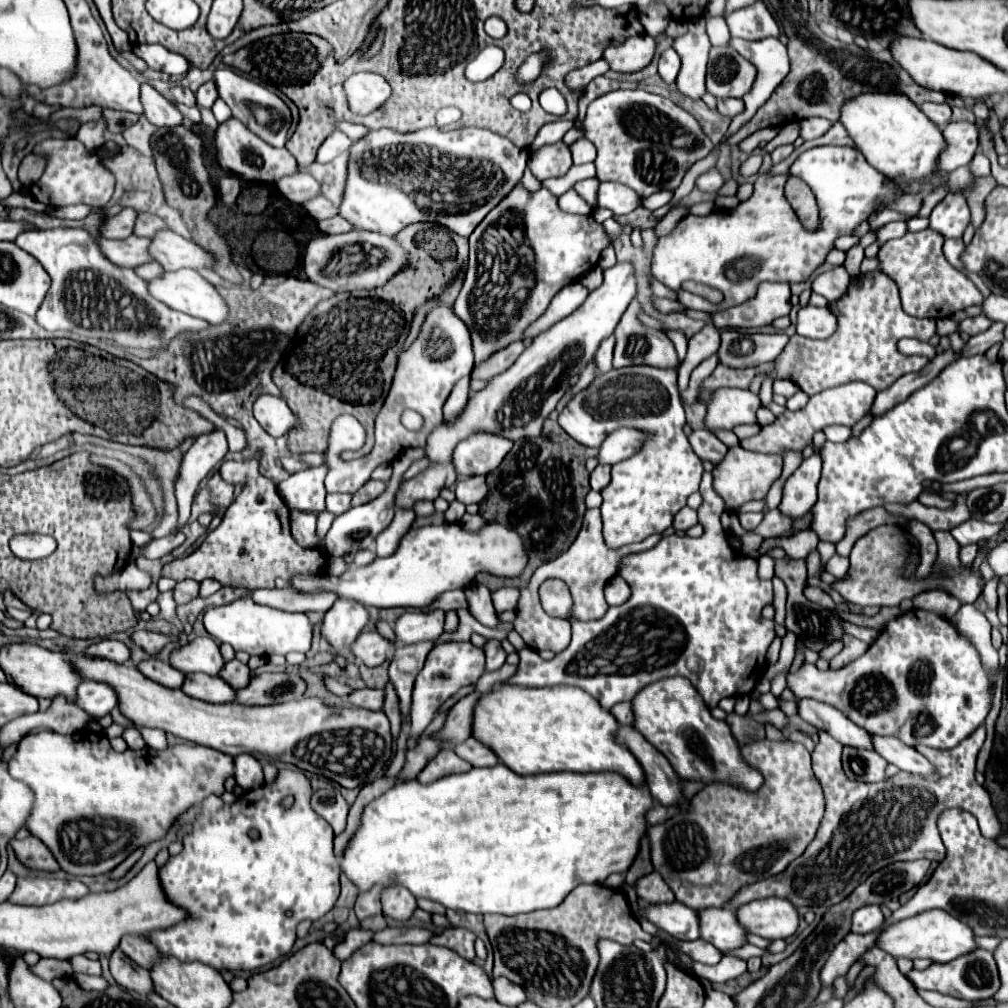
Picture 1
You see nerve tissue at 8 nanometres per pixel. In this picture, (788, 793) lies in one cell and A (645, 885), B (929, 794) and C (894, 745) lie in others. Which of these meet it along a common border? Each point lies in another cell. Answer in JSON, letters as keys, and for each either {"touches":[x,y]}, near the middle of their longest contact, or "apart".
{"A":{"touches":[665,883]},"B":{"touches":[819,825]},"C":"apart"}

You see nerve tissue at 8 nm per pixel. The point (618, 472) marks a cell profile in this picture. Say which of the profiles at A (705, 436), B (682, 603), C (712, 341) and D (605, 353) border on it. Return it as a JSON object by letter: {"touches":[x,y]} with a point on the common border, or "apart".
{"A":{"touches":[693,449]},"B":{"touches":[700,481]},"C":{"touches":[677,383]},"D":{"touches":[605,372]}}

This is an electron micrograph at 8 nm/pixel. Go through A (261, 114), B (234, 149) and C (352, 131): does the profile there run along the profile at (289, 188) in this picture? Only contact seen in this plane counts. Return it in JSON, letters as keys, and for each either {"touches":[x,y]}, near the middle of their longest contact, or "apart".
{"A":"apart","B":{"touches":[287,175]},"C":"apart"}

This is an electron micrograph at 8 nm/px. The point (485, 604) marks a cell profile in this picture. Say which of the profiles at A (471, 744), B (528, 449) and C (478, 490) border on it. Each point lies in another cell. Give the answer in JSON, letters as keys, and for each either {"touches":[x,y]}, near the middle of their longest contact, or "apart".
{"A":"apart","B":{"touches":[484,584]},"C":"apart"}

